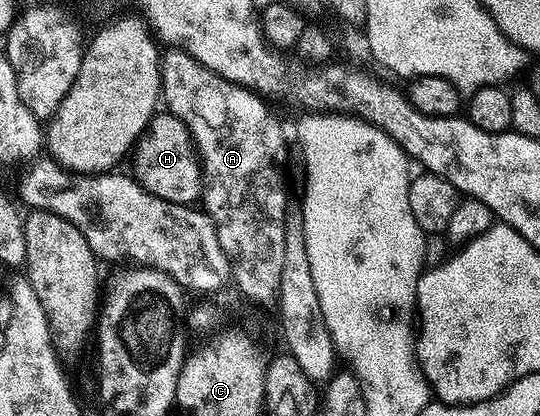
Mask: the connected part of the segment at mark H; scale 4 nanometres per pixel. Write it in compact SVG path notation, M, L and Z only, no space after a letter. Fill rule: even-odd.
M166 111L156 112L133 146L135 170L133 176L140 187L171 203L194 206L203 191L203 178L195 143L191 133L173 114Z

